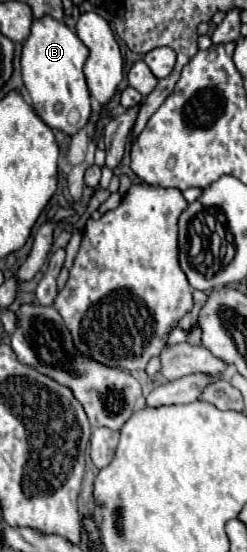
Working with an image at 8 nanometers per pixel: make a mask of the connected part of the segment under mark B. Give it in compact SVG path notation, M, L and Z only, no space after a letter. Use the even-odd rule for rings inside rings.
M52 16L34 18L32 32L22 46L20 56L24 86L28 88L32 104L42 116L42 120L50 128L58 128L68 136L76 134L90 118L90 92L86 90L86 80L82 74L86 58L86 46L64 22L54 20ZM72 112L78 114L78 120Z

